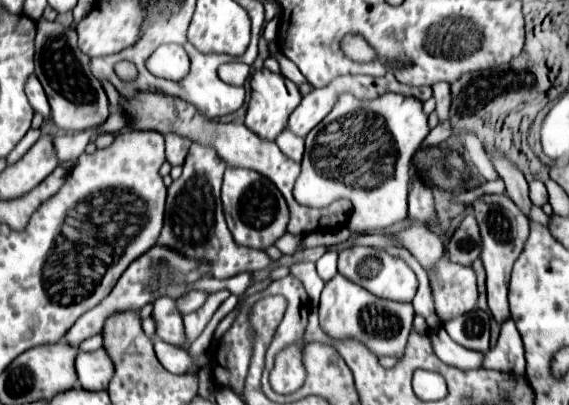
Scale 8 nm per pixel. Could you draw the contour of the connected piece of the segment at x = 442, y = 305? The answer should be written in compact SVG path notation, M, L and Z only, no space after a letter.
M445 256L437 260L429 274L431 292L435 300L435 314L441 322L461 316L477 304L475 272L469 266L453 264Z

